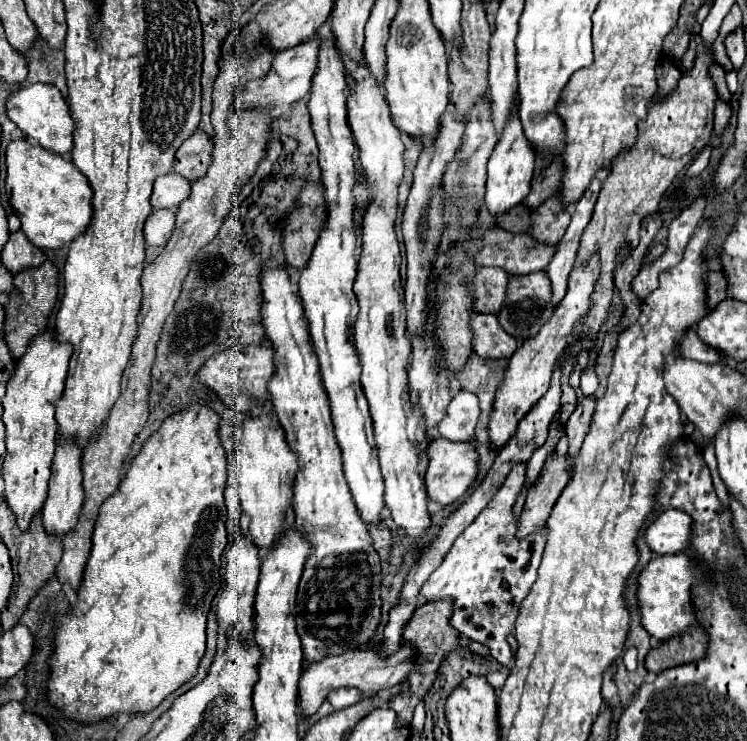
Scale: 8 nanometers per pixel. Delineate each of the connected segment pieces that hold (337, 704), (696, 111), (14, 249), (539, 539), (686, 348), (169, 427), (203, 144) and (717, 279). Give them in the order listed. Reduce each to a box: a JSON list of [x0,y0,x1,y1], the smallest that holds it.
[[327,688,361,710],[561,34,717,422],[1,230,45,274],[419,464,549,666],[679,330,725,362],[49,404,227,722],[173,130,213,182],[707,270,727,308]]

